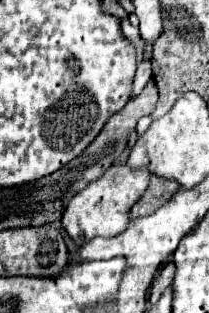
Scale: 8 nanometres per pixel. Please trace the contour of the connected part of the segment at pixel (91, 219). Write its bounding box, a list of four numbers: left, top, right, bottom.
[63,164,149,246]

